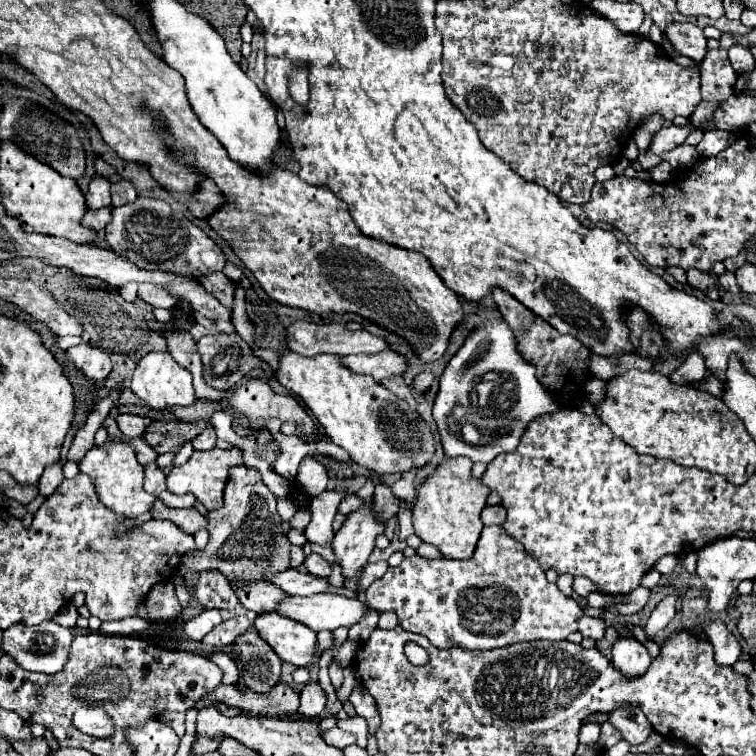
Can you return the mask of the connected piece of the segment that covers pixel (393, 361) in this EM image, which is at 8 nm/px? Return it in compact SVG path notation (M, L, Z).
M382 351L380 355L348 355L348 357L340 357L340 363L348 367L352 373L370 375L376 381L394 375L404 375L404 371L408 369L406 359L394 351Z

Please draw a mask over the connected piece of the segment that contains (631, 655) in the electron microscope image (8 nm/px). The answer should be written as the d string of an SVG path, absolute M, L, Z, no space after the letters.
M620 637L612 647L612 665L626 677L636 679L648 671L652 657L634 637Z

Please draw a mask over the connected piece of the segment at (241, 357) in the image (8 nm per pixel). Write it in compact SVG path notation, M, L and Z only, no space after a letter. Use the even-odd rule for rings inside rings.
M204 335L198 343L198 355L202 359L202 373L204 373L204 381L214 387L214 389L230 389L232 385L236 385L238 381L242 381L252 369L262 369L266 373L266 377L270 379L270 383L276 387L276 377L272 373L272 369L262 361L258 359L252 349L246 345L246 341L240 337L240 335Z

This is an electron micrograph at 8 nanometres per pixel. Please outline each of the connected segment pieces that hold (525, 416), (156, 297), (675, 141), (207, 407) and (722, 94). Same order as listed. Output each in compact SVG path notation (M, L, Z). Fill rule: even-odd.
M492 319L486 327L474 331L446 365L432 413L446 457L462 455L474 463L490 463L496 455L518 447L518 441L532 419L554 413L556 409L554 395L536 379L536 369L516 351L512 329L504 319ZM466 423L472 423L480 433L486 433L492 439L476 447L466 443L460 433Z
M144 283L144 285L138 285L138 297L142 299L142 301L146 301L148 305L152 305L152 307L164 307L164 309L170 309L170 307L174 307L178 301L172 297L172 295L168 295L168 291L164 291L162 287L154 287L154 285L148 285L148 283Z
M688 121L688 125L684 127L676 127L676 125L670 125L670 127L662 127L654 139L652 139L652 145L650 145L650 151L652 153L664 153L664 151L672 151L674 147L682 145L686 141L686 137L694 131L694 129L700 129L700 125Z
M196 399L192 405L188 407L174 407L170 409L172 413L176 413L176 417L180 421L208 421L212 417L212 413L220 411L222 403L214 403L208 399Z
M726 49L708 51L706 59L700 63L700 73L702 73L702 99L720 103L730 95L734 95L734 83L738 75L728 61Z

